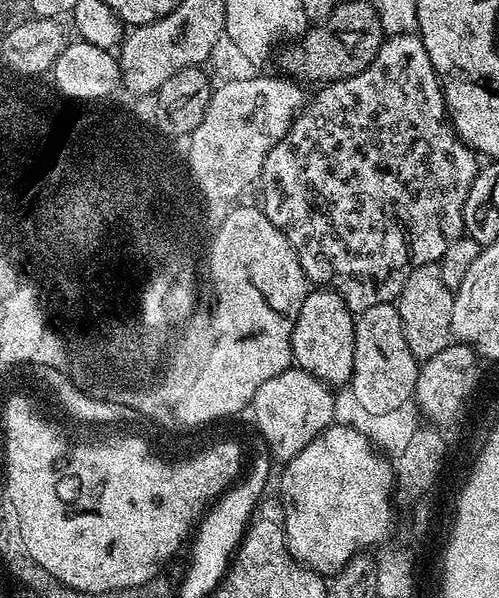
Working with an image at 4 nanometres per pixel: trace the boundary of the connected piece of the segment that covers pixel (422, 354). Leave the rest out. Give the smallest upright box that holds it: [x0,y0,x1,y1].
[394,264,453,362]

